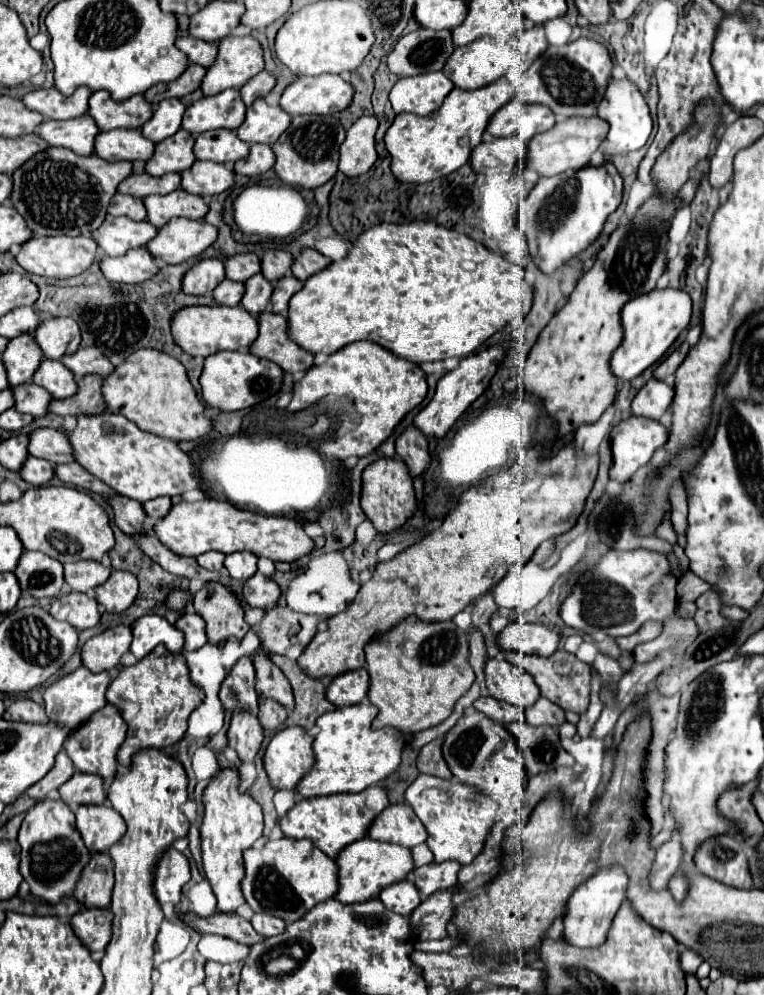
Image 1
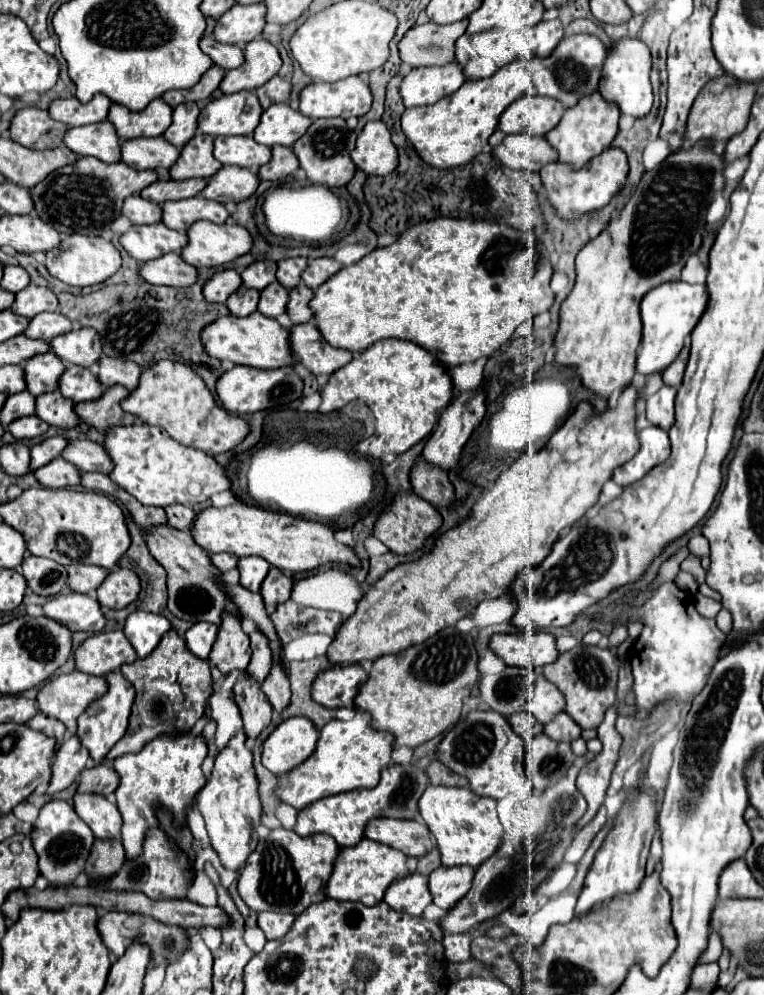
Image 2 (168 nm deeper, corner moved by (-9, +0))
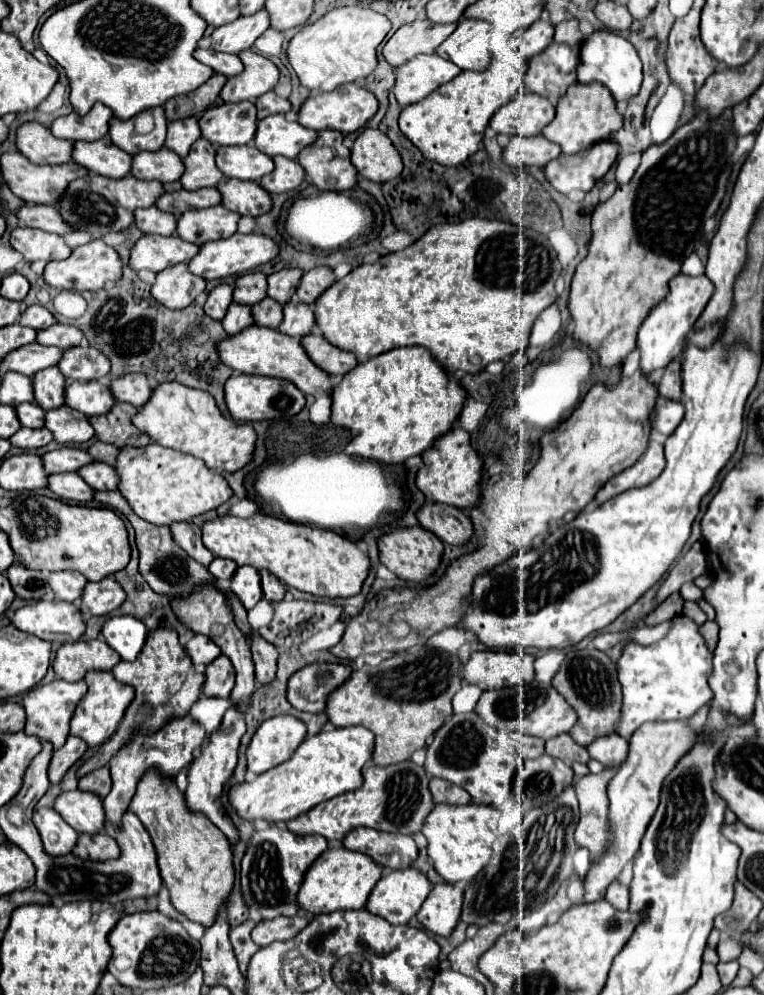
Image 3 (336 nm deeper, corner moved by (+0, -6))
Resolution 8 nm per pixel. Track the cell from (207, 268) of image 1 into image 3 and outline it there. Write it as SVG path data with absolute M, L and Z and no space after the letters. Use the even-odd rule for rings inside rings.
M219 284L215 286L209 296L207 296L207 302L205 302L205 314L215 318L215 320L221 320L227 312L227 306L233 302L233 288L229 284Z

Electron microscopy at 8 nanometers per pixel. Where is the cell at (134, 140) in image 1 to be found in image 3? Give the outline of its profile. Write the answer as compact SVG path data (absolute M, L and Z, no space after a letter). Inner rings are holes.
M163 148L163 150L141 150L133 156L131 176L139 180L159 180L159 182L175 182L183 174L183 162L181 158Z

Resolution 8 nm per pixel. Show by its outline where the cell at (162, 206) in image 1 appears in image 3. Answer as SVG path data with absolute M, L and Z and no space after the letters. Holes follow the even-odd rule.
M221 204L203 210L187 210L177 220L177 236L199 246L203 242L235 234L237 222L239 214L223 208Z

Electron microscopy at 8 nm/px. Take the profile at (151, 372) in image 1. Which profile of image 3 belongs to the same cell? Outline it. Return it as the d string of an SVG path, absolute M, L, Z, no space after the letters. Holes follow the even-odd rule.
M161 382L153 388L149 402L145 402L135 418L133 424L149 434L149 438L161 446L193 454L195 458L203 460L209 468L223 472L235 472L243 468L253 454L255 448L255 430L251 424L241 424L235 420L225 418L219 408L215 406L215 400L209 392L183 386L179 382Z

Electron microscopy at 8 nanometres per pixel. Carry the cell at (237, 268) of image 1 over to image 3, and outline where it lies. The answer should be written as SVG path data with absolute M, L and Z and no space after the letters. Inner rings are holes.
M247 272L241 274L235 282L233 300L237 304L257 304L267 296L267 276L263 272Z

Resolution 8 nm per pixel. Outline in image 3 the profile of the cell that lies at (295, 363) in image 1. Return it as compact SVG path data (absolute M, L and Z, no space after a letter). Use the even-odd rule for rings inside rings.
M321 334L303 336L301 346L305 348L307 356L319 368L323 368L331 378L345 376L357 364L357 358L351 352L345 352L345 350L339 350L339 348L331 346Z

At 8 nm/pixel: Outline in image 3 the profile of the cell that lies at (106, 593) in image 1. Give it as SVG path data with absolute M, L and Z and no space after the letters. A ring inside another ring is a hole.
M107 576L99 582L87 582L83 598L81 598L83 618L111 614L125 602L125 596L127 594L121 588L121 584L111 576Z

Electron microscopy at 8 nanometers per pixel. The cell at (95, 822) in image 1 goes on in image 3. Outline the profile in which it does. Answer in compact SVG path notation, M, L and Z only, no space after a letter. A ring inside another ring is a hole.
M81 790L63 792L55 800L53 808L79 834L99 834L99 832L103 832L105 812L103 812L103 806L101 806L101 798L91 794L91 792L81 792Z

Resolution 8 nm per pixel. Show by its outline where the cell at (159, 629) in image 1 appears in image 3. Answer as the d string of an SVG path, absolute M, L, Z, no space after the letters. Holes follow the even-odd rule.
M111 616L101 632L105 642L121 656L121 660L135 660L149 634L145 624L135 616Z

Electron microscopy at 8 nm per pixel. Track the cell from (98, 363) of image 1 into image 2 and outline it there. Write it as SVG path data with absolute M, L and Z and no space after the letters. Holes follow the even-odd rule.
M100 358L100 374L98 374L98 380L102 382L104 388L110 388L110 386L124 386L128 390L134 390L138 386L138 380L140 380L140 374L142 374L142 368L132 362L132 360L124 360L124 358Z

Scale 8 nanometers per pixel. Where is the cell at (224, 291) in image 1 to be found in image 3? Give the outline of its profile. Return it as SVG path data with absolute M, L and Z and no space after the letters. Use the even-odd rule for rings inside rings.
M233 302L229 308L227 308L227 314L223 318L223 328L227 334L237 334L241 332L243 328L251 326L253 324L253 318L251 318L251 308L249 306L239 306L237 302Z

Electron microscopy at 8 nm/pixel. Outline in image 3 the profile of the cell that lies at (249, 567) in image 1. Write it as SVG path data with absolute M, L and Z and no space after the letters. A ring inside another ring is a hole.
M239 566L235 570L235 578L231 578L231 592L247 610L253 608L263 598L259 572L253 566Z

